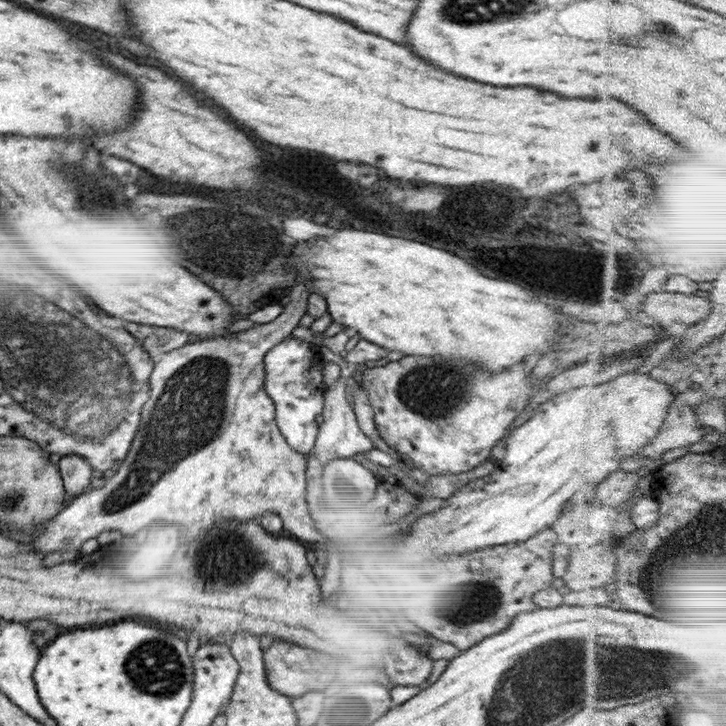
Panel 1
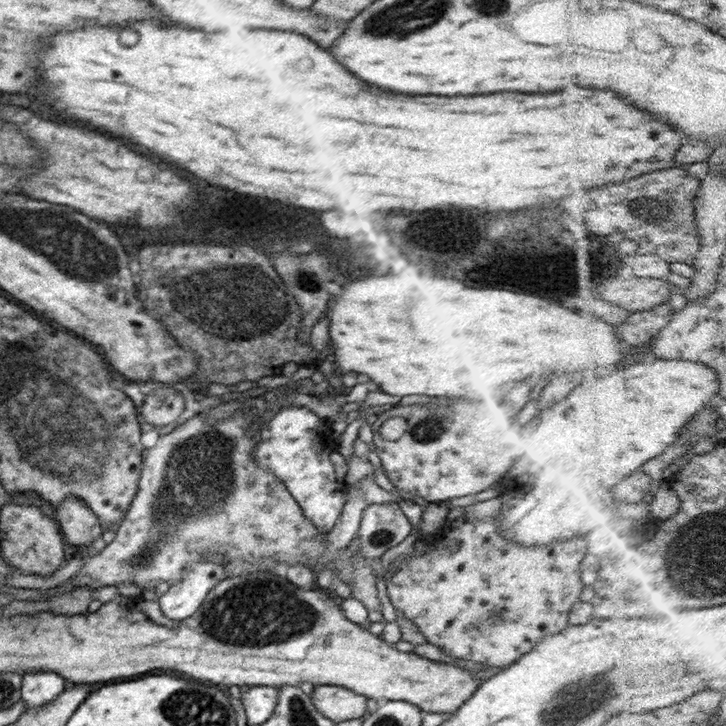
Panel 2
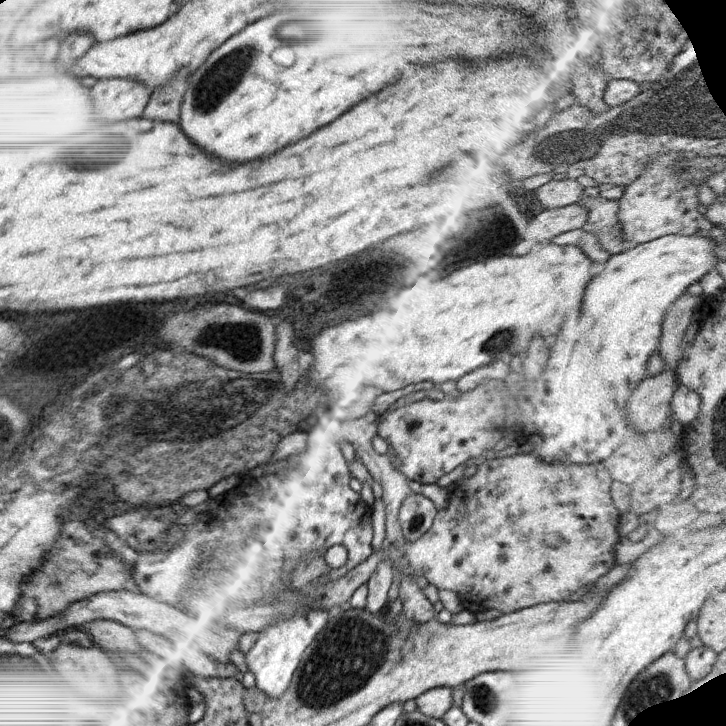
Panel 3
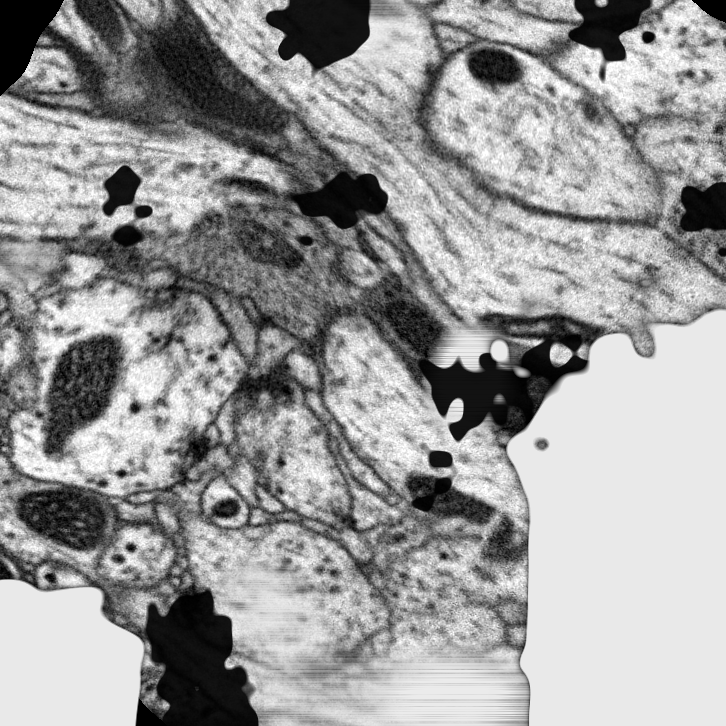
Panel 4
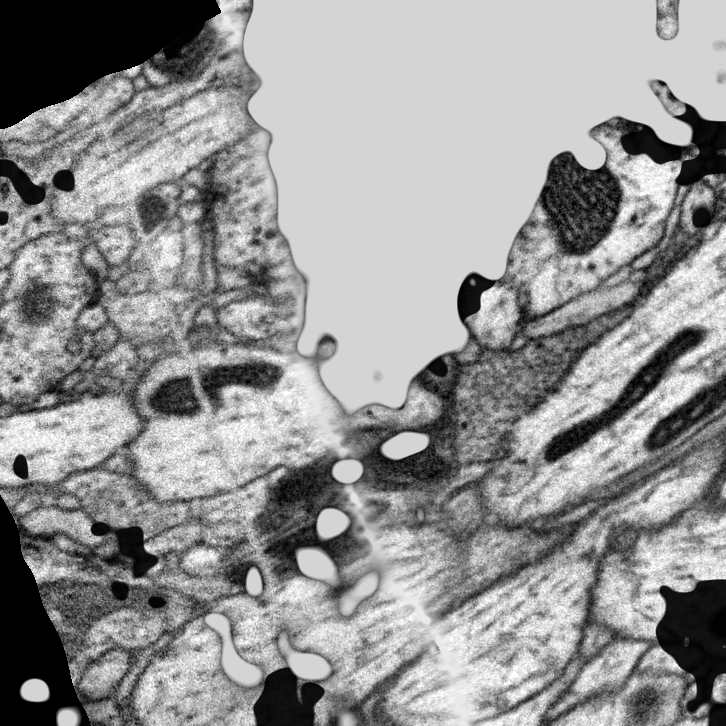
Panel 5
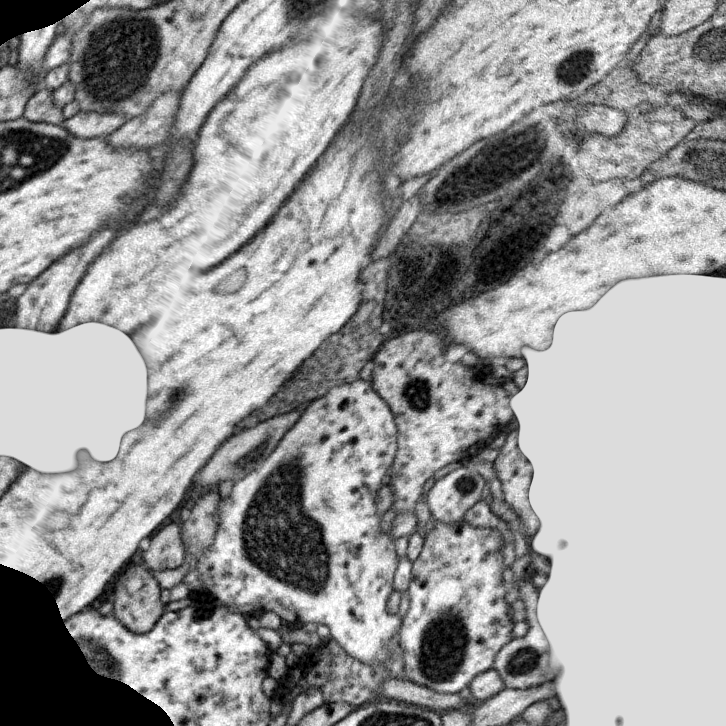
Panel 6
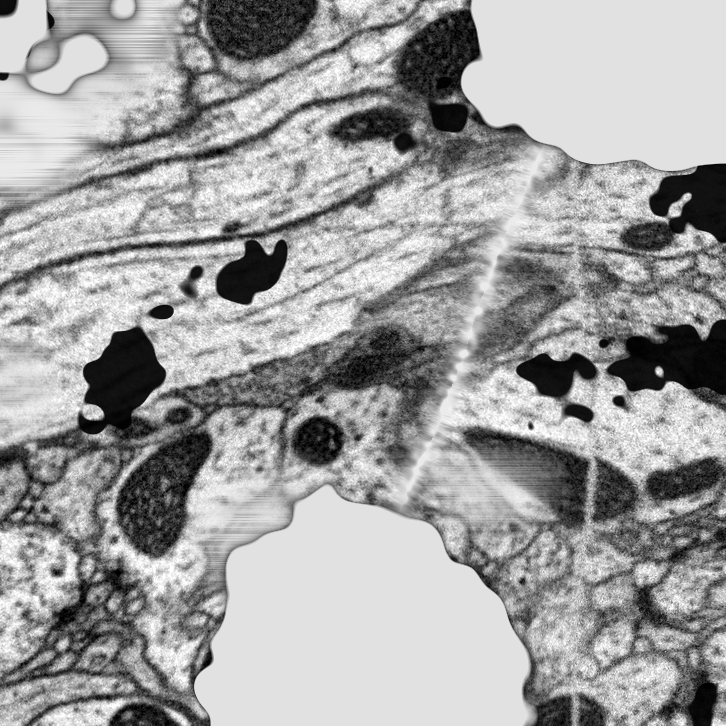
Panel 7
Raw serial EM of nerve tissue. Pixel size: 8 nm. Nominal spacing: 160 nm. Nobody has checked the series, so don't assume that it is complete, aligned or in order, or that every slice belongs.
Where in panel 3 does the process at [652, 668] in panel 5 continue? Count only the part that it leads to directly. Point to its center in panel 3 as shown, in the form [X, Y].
[111, 100]

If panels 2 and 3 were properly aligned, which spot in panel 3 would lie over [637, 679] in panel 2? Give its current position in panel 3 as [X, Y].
[716, 567]

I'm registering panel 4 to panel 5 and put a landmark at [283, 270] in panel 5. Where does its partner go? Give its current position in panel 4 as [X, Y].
[336, 558]

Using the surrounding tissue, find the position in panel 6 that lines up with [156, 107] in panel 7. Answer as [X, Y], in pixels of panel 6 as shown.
[65, 203]

